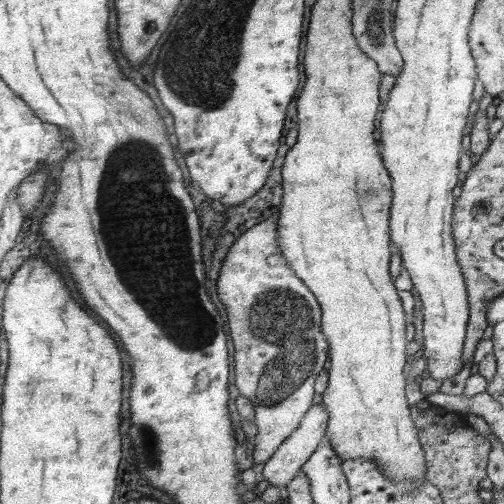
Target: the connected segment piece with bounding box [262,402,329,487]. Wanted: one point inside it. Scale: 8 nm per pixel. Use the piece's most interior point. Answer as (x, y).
(281, 469)

